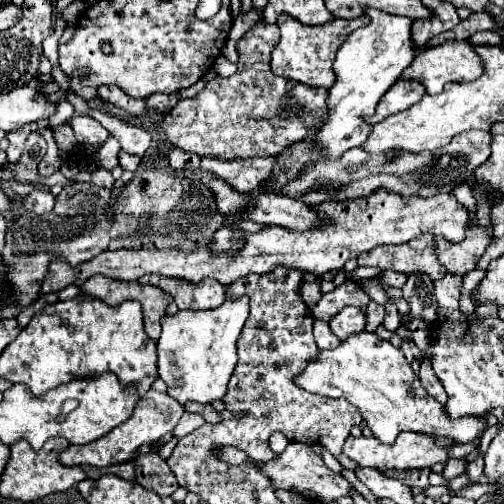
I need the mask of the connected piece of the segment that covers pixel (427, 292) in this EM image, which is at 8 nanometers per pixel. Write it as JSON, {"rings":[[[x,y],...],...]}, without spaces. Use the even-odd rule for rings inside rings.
{"rings":[[[413,272],[407,276],[407,282],[403,286],[403,298],[409,302],[411,316],[423,318],[429,326],[435,322],[435,286],[433,280],[427,274]]]}

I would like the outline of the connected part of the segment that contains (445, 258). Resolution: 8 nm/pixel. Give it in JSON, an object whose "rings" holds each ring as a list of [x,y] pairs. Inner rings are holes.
{"rings":[[[473,224],[467,228],[465,240],[459,244],[451,244],[443,236],[435,236],[437,258],[445,266],[447,272],[465,276],[467,272],[475,270],[475,266],[477,266],[479,258],[483,256],[485,248],[489,246],[489,242],[491,242],[491,238],[487,236],[487,232],[481,226]]]}

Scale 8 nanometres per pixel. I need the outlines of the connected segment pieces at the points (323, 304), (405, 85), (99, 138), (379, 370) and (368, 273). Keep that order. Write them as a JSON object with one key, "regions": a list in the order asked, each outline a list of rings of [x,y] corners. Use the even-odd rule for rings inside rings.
{"regions":[[[[345,280],[341,286],[335,286],[331,292],[323,294],[323,298],[319,300],[319,304],[313,308],[313,316],[317,320],[331,320],[331,316],[335,312],[341,312],[345,306],[357,306],[357,308],[365,308],[371,302],[369,294],[365,294],[365,290],[351,280]]],[[[397,80],[387,92],[385,96],[379,100],[377,104],[377,110],[375,110],[375,116],[367,118],[369,122],[377,124],[381,122],[383,118],[391,116],[391,114],[397,114],[401,112],[403,108],[419,102],[419,98],[425,94],[425,86],[415,82],[415,80]]],[[[73,114],[69,124],[71,124],[71,128],[73,128],[75,136],[77,136],[77,142],[81,146],[103,144],[107,140],[107,130],[87,114]]],[[[357,332],[333,350],[319,350],[317,358],[309,360],[293,382],[307,392],[349,400],[361,412],[373,436],[383,444],[395,442],[403,430],[447,436],[457,444],[469,444],[487,430],[485,416],[449,418],[445,406],[423,390],[403,352],[371,332]]],[[[358,266],[352,273],[347,274],[349,279],[359,281],[359,279],[371,279],[384,270],[375,267]]]]}

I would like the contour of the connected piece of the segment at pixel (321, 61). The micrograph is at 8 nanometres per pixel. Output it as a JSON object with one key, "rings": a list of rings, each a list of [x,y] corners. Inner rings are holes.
{"rings":[[[281,14],[277,20],[277,26],[281,28],[281,40],[275,46],[273,54],[271,54],[271,70],[275,76],[285,76],[291,80],[297,80],[301,84],[307,86],[323,86],[327,88],[327,72],[333,66],[335,54],[339,50],[339,46],[343,44],[343,40],[347,38],[347,34],[351,34],[357,28],[363,28],[371,22],[371,18],[361,16],[357,20],[331,20],[327,24],[321,26],[305,26],[301,22],[297,22],[295,18]]]}

